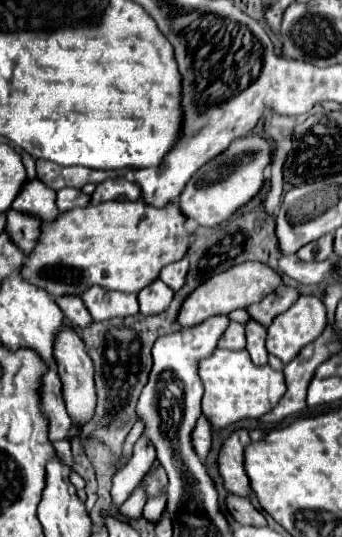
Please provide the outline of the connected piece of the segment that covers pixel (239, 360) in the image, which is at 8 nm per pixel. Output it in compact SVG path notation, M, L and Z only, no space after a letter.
M217 348L211 358L201 360L199 376L205 386L201 408L213 428L225 428L245 418L261 418L263 414L271 412L273 406L277 406L287 390L283 372L273 370L269 364L255 366L247 350L233 352Z

